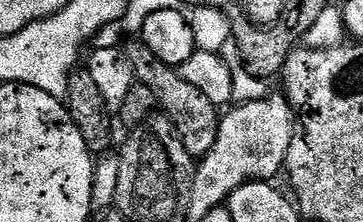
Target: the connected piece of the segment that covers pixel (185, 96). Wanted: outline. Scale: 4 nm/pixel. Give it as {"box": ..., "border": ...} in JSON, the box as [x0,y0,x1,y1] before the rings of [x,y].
{"box":[122,40,220,160],"border":[[[131,40],[128,46],[122,47],[122,52],[132,65],[135,81],[145,84],[145,88],[153,88],[153,96],[158,109],[166,114],[177,128],[181,140],[185,144],[185,152],[196,160],[202,160],[217,144],[219,132],[220,107],[213,104],[213,100],[207,99],[194,84],[188,84],[179,74],[178,69],[170,66],[149,50],[142,40]]]}

